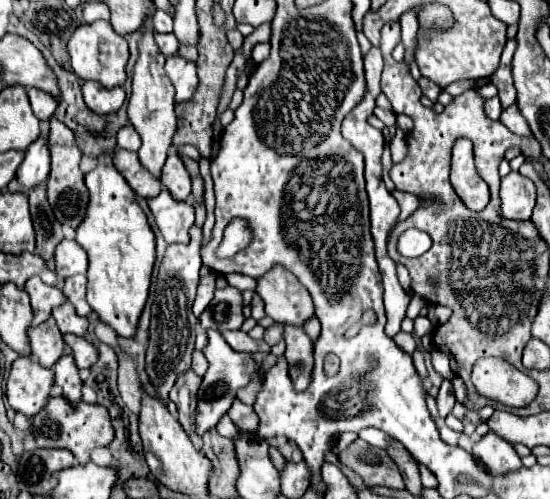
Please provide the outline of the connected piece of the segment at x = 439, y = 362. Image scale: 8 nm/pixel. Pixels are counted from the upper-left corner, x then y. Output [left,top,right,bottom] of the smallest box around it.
[430,348,455,380]

